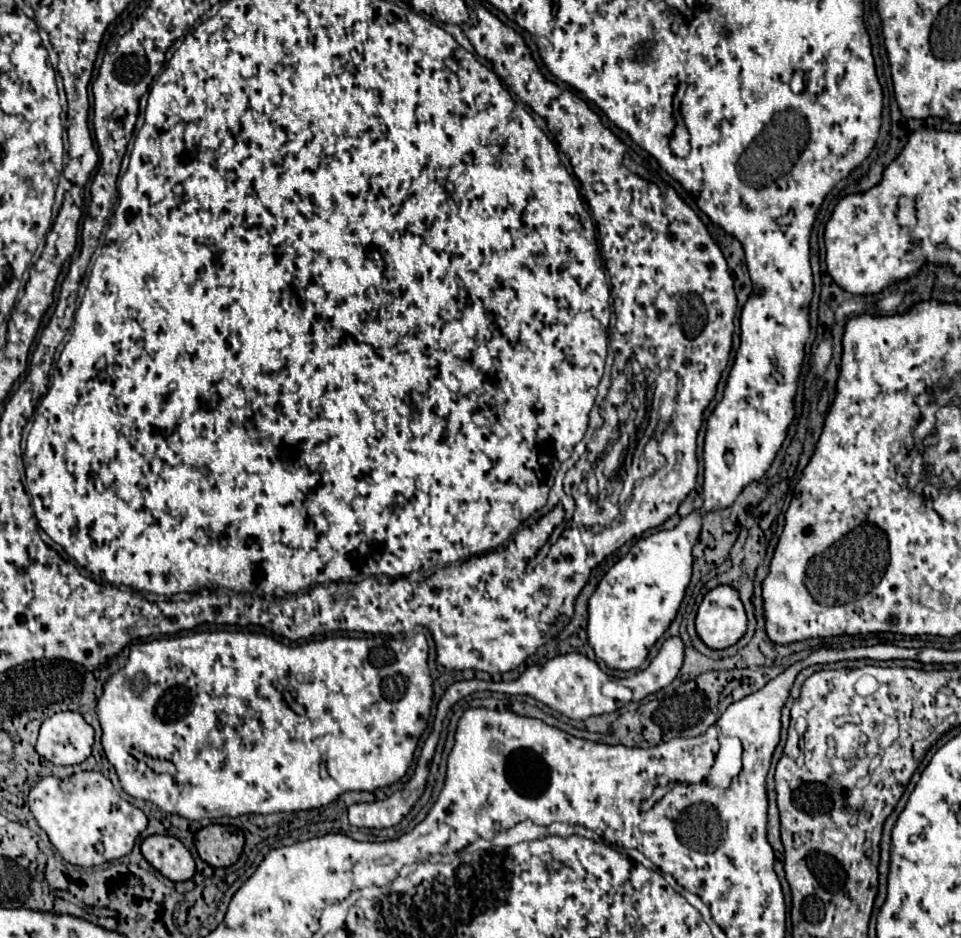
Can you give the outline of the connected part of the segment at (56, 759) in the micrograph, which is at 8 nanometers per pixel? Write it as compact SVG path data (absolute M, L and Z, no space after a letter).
M60 711L40 727L36 751L54 765L76 765L92 755L94 729L76 711Z

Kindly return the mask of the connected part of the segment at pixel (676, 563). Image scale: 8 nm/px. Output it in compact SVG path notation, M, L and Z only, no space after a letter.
M660 531L646 539L640 539L628 551L628 555L620 559L598 583L594 595L588 601L588 641L608 667L622 671L638 669L648 657L650 647L676 617L692 575L692 543L688 535L698 535L698 531Z

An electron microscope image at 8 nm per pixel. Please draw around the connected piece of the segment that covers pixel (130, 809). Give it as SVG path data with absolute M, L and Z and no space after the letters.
M80 771L66 779L40 779L30 791L30 811L58 853L80 867L94 867L128 855L138 835L148 827L144 811L122 799L112 781L96 771Z

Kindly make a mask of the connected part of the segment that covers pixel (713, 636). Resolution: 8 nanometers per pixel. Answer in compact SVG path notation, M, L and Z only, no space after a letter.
M720 585L704 595L696 615L696 633L710 649L726 649L746 633L746 613L736 589Z

